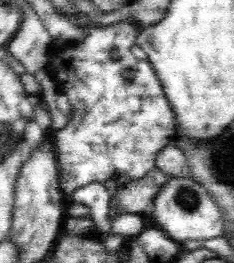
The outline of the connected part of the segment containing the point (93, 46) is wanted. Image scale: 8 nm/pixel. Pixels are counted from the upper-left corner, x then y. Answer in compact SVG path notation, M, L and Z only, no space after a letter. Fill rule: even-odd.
M83 17L73 21L85 29L87 37L79 45L64 46L63 51L55 47L47 65L47 70L57 81L59 93L65 94L71 104L71 115L66 127L53 131L51 136L60 188L67 197L71 197L79 187L91 182L106 182L119 175L129 176L130 182L139 182L155 167L159 151L173 144L177 138L174 108L170 100L166 99L166 92L155 75L154 67L149 61L137 59L131 49L141 31L140 26L127 19L107 26L87 24ZM113 53L118 53L119 59L114 59Z

